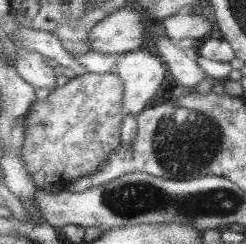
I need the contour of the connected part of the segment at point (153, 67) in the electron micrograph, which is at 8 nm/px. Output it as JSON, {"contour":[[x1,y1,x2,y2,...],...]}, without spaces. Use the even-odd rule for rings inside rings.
{"contour":[[146,47,127,54,116,60,114,74,121,77,125,85,123,94,123,115,137,117,159,89,167,70,155,53]]}

